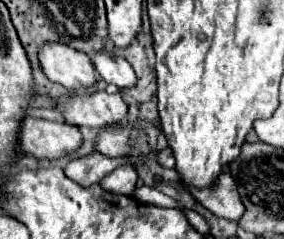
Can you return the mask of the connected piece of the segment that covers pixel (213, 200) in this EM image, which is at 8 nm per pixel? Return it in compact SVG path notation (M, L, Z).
M230 171L222 173L222 179L218 179L218 187L214 191L192 191L192 195L216 217L224 217L228 221L240 221L246 211Z

